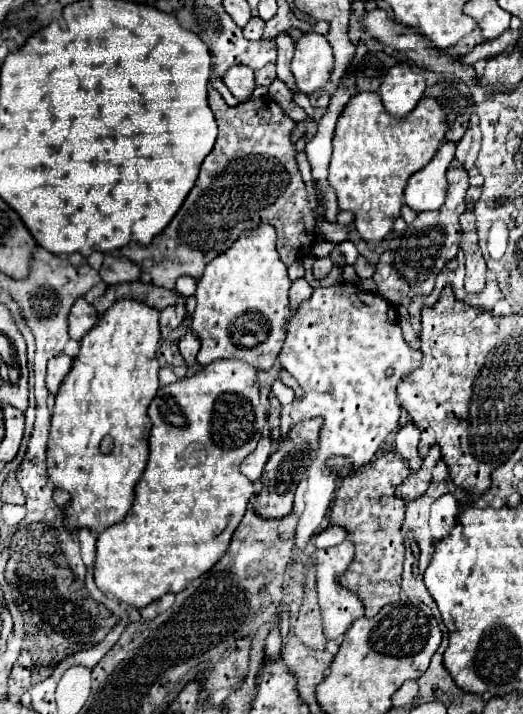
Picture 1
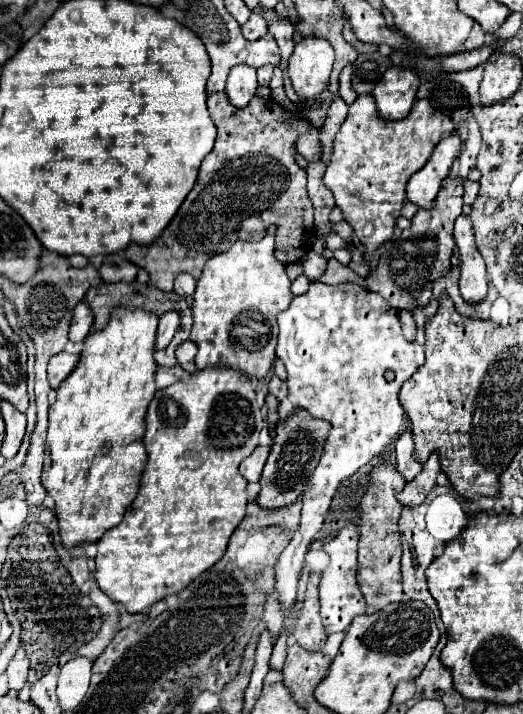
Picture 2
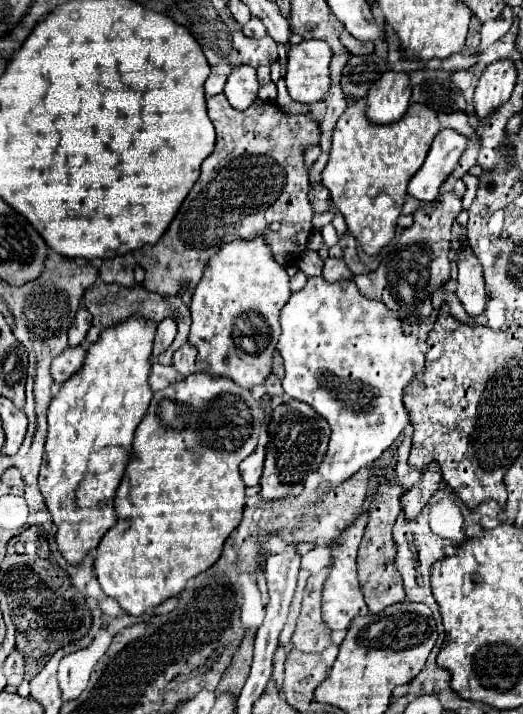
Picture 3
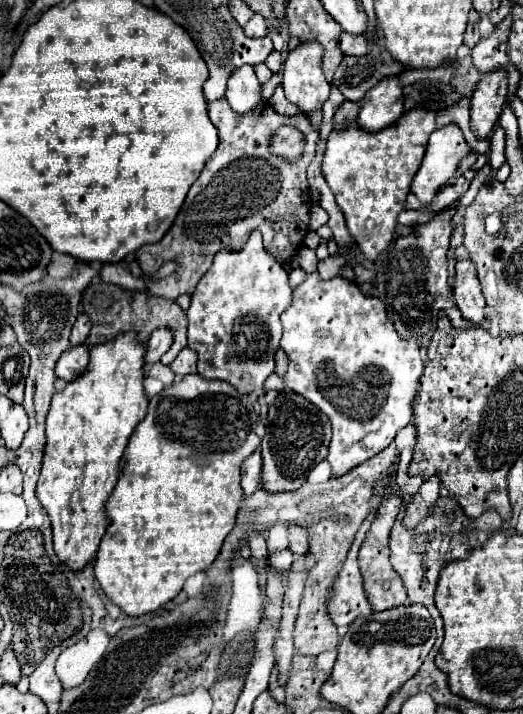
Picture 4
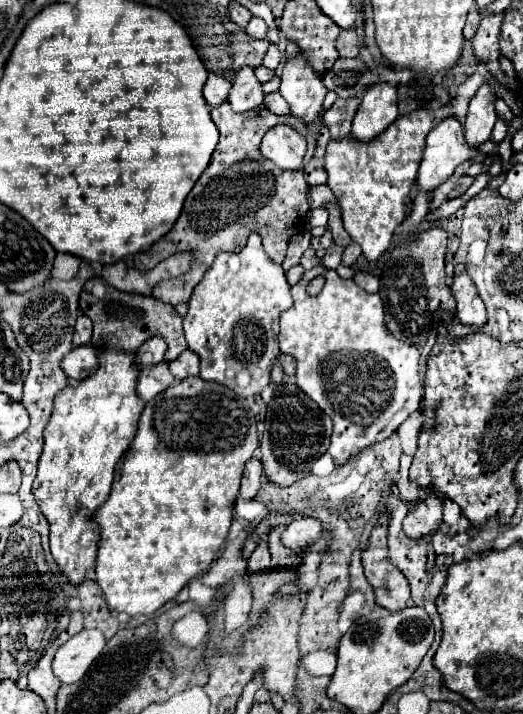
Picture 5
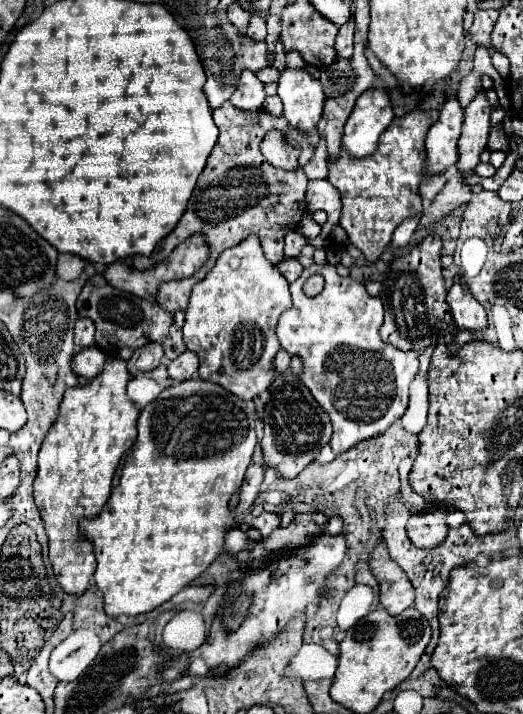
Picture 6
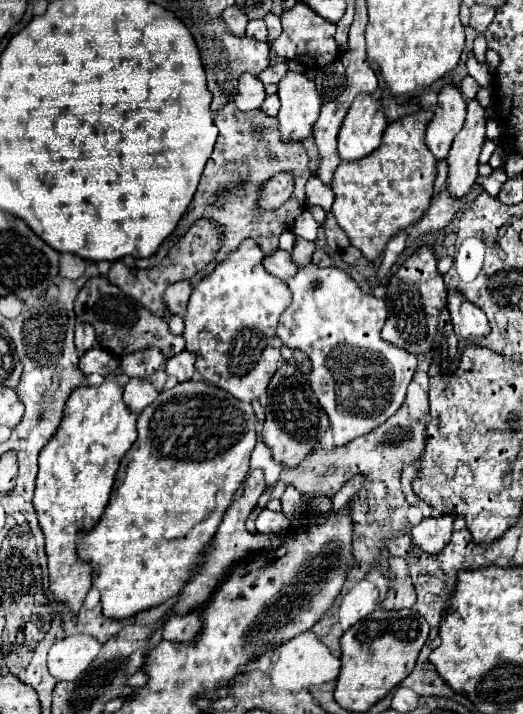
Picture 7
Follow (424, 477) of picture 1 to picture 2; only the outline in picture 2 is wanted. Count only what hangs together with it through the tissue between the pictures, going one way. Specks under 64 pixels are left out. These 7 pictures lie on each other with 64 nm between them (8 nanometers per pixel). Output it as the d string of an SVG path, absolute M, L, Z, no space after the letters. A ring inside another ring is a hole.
M432 452L428 462L424 464L424 470L420 472L420 476L416 476L416 480L412 480L404 486L404 490L398 496L398 502L406 508L418 508L426 500L426 496L432 492L432 488L436 486L438 474L440 474L440 462L438 462L436 452Z

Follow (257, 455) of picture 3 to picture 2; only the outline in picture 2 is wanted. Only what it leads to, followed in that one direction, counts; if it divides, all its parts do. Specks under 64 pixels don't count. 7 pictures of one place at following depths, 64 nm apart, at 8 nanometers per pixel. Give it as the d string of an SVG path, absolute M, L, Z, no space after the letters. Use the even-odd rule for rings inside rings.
M258 446L258 448L240 464L240 474L242 474L248 482L258 482L258 480L260 480L264 462L266 462L266 458L268 458L268 452L270 452L270 446Z

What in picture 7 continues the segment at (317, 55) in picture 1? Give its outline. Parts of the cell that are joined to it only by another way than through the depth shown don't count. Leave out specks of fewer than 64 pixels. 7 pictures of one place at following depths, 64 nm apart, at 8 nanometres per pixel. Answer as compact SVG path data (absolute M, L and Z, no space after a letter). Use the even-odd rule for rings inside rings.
M288 72L280 84L278 84L278 96L280 96L280 112L278 112L278 124L280 124L280 134L284 144L296 144L306 140L312 134L312 128L320 116L320 94L316 92L316 86L312 80L308 80L300 72Z

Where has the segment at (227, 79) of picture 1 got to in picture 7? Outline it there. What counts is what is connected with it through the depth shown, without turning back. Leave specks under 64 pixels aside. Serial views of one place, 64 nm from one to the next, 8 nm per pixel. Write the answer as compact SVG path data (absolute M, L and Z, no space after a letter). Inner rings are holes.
M242 74L240 80L238 80L238 92L234 96L234 102L236 106L242 110L242 112L248 112L248 110L256 110L262 106L266 98L266 92L264 92L264 84L252 76L252 74Z

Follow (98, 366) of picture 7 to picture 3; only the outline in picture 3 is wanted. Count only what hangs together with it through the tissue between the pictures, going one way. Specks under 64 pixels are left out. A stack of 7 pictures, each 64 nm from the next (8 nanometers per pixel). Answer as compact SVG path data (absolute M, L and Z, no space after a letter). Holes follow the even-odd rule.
M82 346L66 348L56 360L52 362L52 378L56 382L66 382L70 376L74 376L86 360L86 350Z

